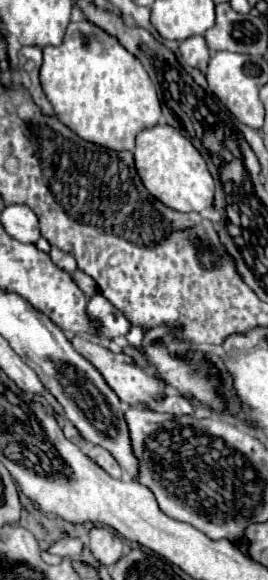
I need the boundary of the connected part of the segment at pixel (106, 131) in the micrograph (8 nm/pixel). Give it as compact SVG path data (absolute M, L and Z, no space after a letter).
M86 20L70 22L64 42L44 48L40 82L62 124L82 140L110 150L132 152L136 134L156 126L162 118L154 84L138 58Z

